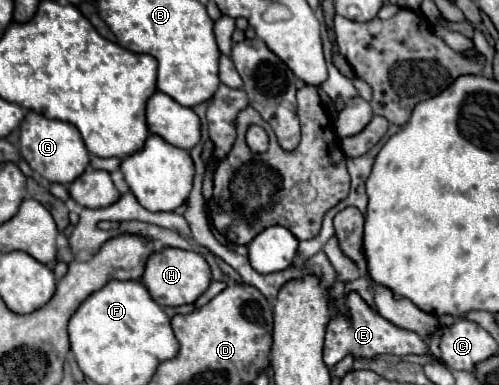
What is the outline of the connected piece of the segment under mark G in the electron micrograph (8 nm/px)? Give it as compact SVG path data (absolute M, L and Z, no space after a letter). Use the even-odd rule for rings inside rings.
M27 112L27 116L21 122L21 138L19 138L21 154L27 160L27 164L39 172L49 182L57 184L71 184L77 180L85 168L89 166L89 152L83 144L83 138L79 130L63 120L49 120L37 112Z

